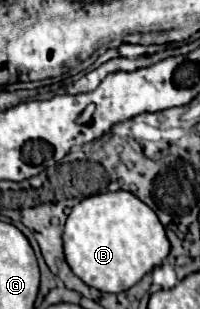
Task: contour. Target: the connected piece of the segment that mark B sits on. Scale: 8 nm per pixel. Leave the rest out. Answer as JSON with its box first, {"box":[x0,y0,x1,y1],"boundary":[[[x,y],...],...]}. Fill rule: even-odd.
{"box":[63,191,169,293],"boundary":[[[129,191],[103,193],[73,207],[63,231],[65,259],[71,271],[89,287],[123,293],[169,255],[169,241],[157,215]]]}

